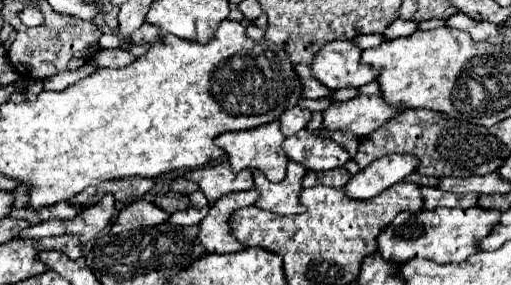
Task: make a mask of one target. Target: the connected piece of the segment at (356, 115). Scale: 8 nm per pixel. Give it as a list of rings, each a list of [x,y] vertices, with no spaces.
[[[360,95],[346,103],[334,103],[324,111],[324,127],[332,131],[350,131],[358,137],[366,137],[386,121],[402,113],[404,109],[390,109],[390,105],[380,95]]]

